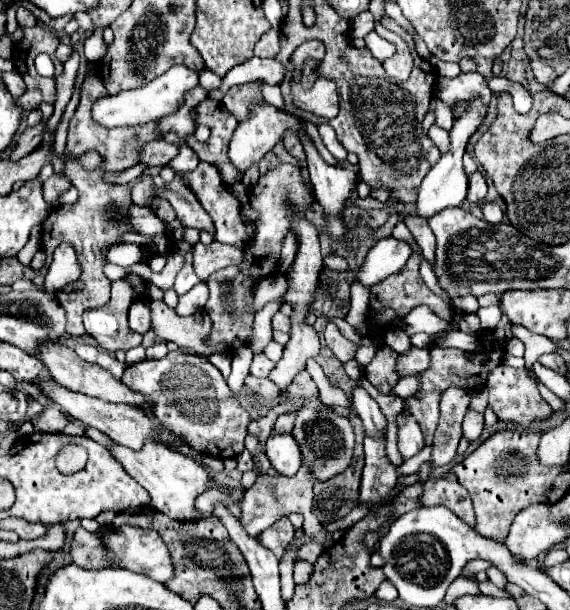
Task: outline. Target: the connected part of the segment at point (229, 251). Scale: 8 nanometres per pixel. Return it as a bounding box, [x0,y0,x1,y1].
[194,242,242,282]

